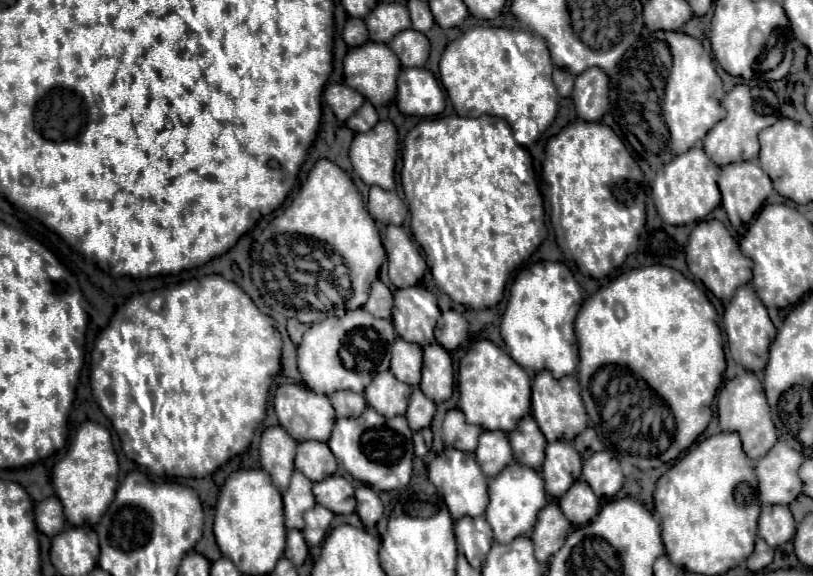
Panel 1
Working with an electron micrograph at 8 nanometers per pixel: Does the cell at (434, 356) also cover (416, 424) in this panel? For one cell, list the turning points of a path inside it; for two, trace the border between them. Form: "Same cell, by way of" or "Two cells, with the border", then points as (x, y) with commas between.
Two cells, with the border (418, 387), (423, 391), (423, 394), (425, 394), (427, 398), (433, 399), (433, 402), (437, 403)

